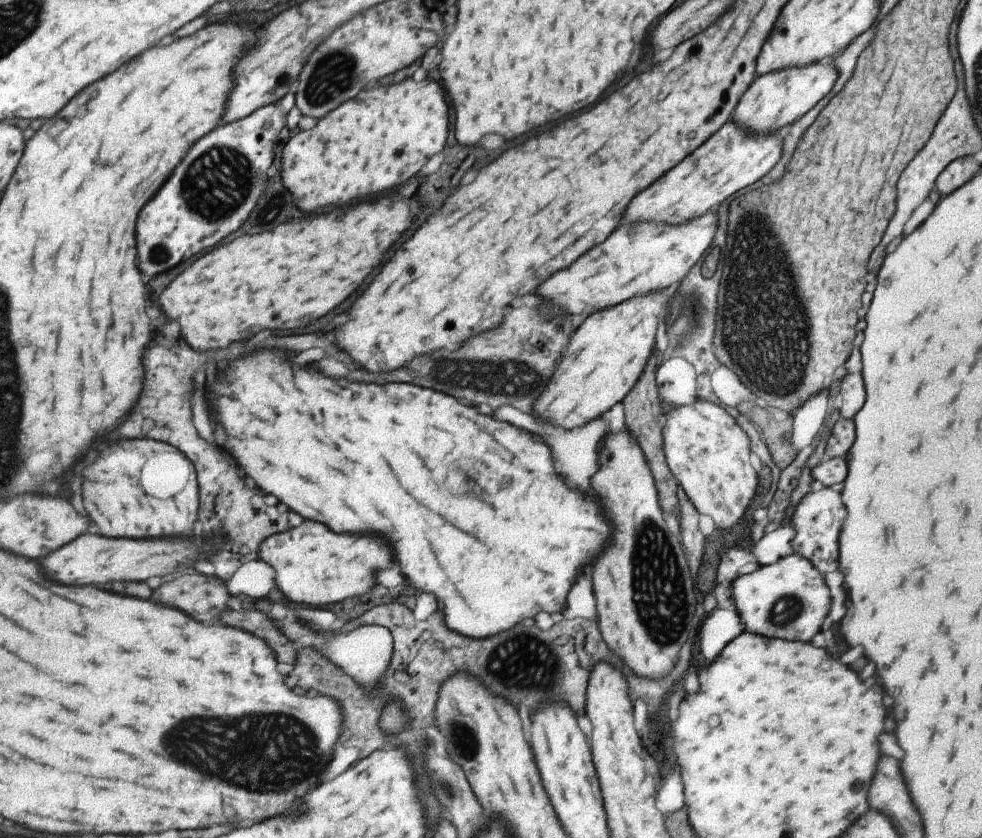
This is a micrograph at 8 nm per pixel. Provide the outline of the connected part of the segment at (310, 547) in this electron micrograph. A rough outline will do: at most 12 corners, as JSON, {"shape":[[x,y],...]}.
{"shape":[[324,524],[269,536],[258,560],[288,600],[368,594],[394,554]]}

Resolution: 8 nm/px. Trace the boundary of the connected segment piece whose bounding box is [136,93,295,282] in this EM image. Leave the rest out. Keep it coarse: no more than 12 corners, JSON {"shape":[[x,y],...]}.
{"shape":[[295,95],[220,124],[138,216],[144,282],[246,222]]}

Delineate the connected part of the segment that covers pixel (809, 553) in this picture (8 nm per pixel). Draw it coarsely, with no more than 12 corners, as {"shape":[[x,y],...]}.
{"shape":[[830,487],[792,506],[793,552],[822,574],[838,568],[846,510]]}

